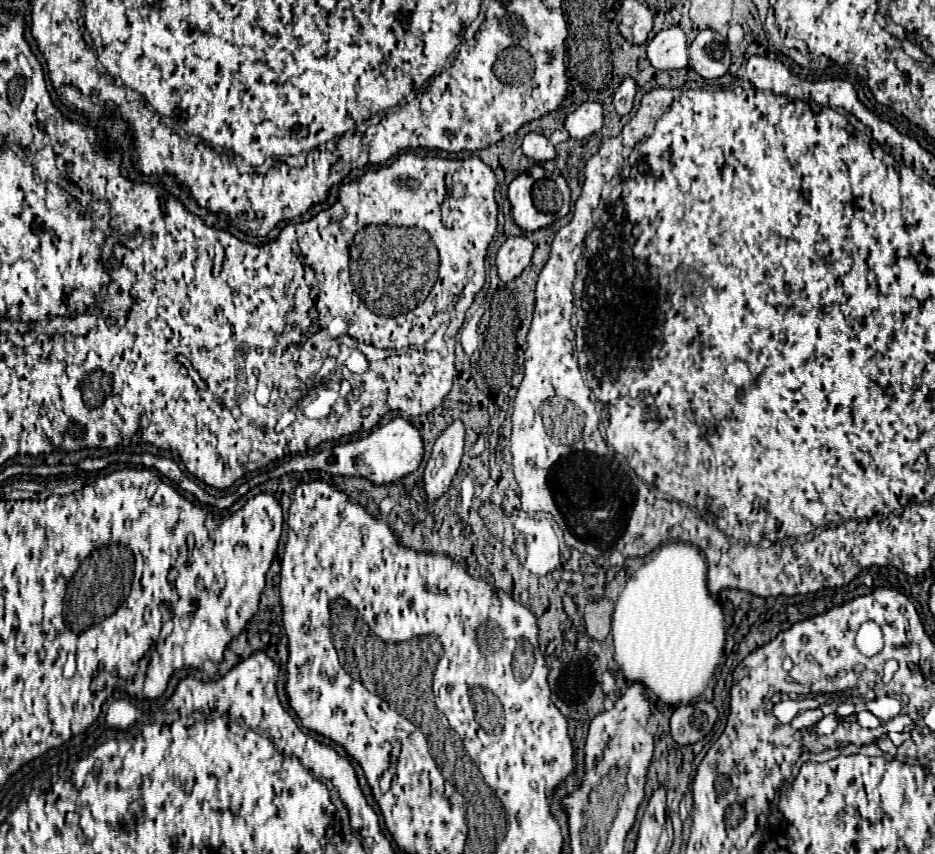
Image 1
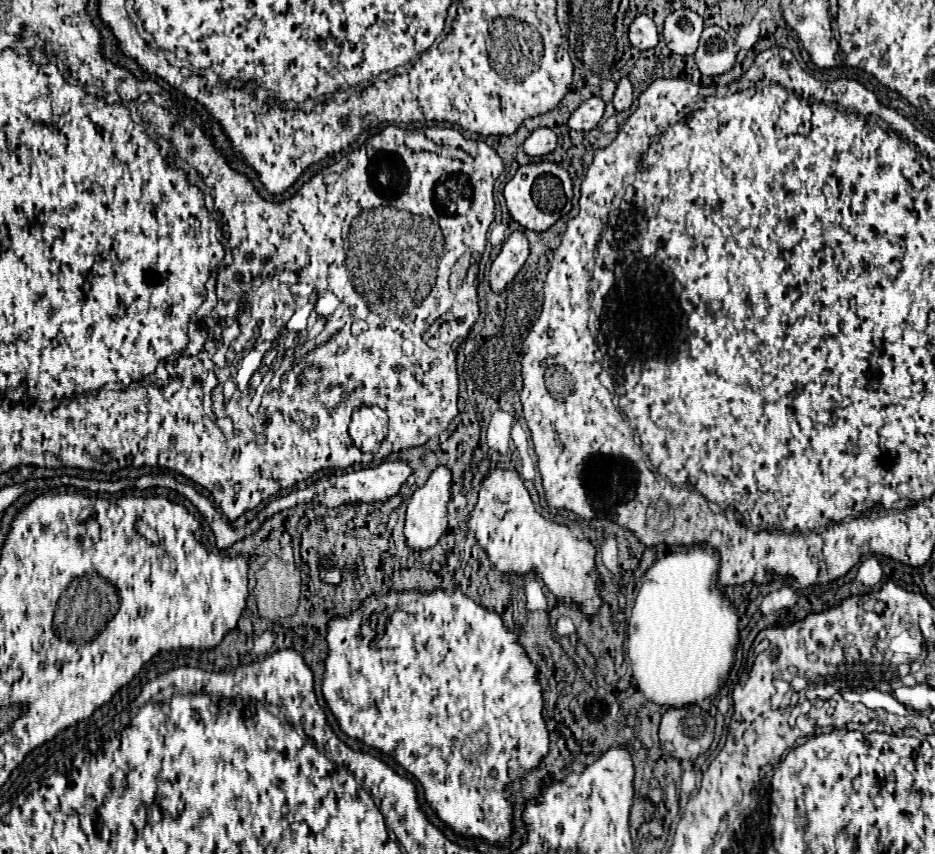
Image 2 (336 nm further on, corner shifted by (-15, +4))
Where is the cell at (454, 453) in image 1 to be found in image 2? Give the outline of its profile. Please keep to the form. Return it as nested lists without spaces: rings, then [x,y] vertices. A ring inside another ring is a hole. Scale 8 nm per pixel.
[[[438,467],[434,469],[434,473],[430,475],[430,479],[416,489],[416,493],[412,495],[410,503],[408,503],[408,511],[406,511],[406,525],[404,525],[404,539],[406,545],[412,551],[424,551],[430,549],[432,545],[438,543],[438,539],[444,535],[444,531],[448,529],[448,511],[446,511],[446,503],[450,499],[450,469],[446,467]]]

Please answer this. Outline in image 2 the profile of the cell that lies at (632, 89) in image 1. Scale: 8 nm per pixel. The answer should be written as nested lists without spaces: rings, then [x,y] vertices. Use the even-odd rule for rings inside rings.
[[[626,77],[620,79],[612,103],[614,103],[614,109],[616,109],[618,113],[630,109],[630,105],[632,105],[632,83],[630,83]]]

